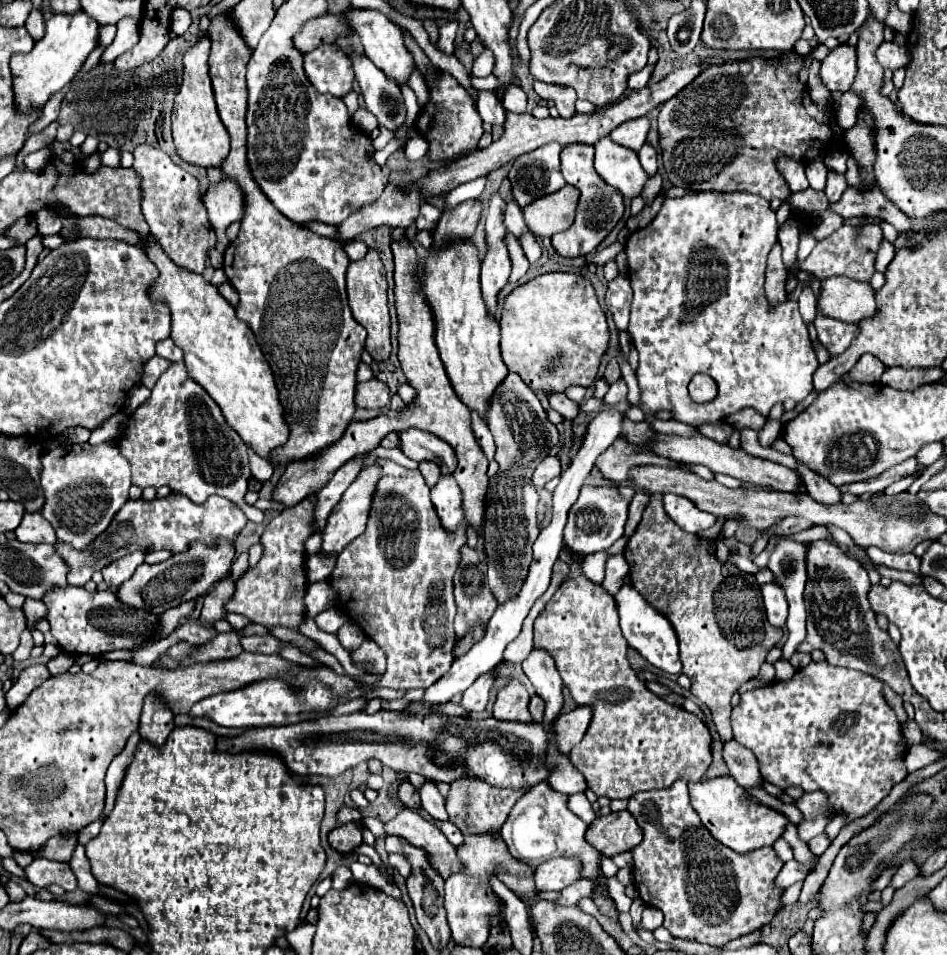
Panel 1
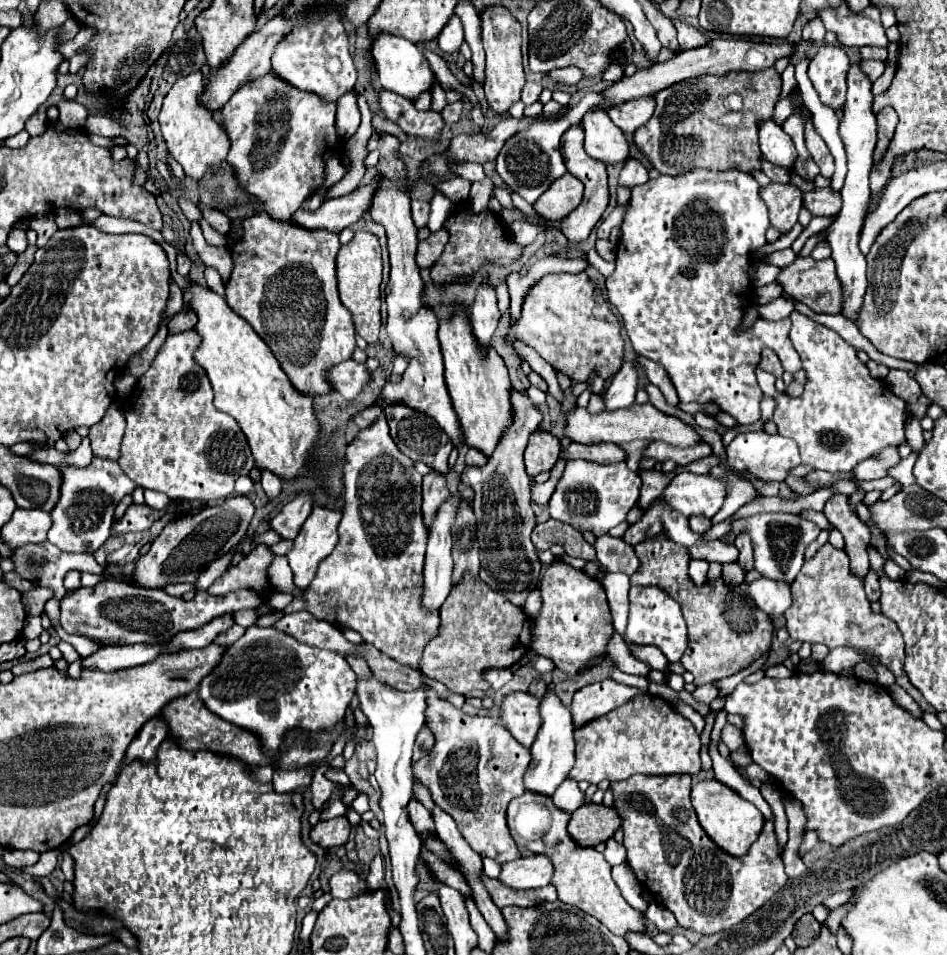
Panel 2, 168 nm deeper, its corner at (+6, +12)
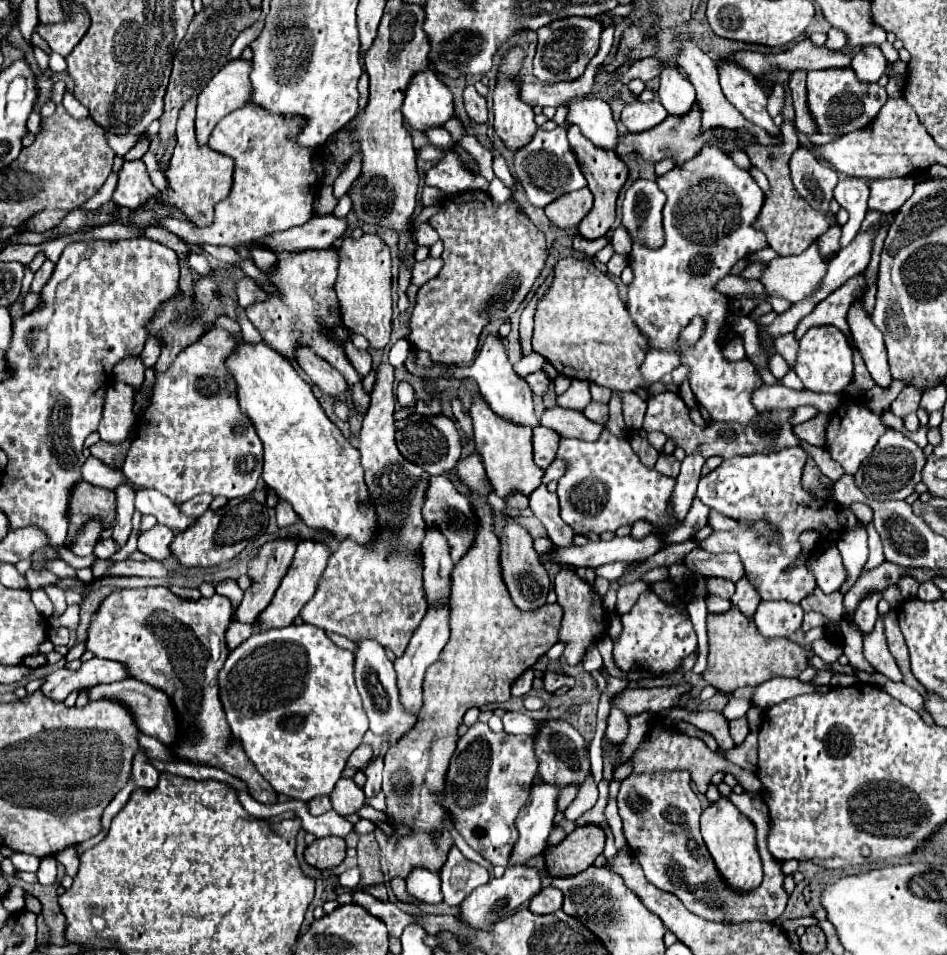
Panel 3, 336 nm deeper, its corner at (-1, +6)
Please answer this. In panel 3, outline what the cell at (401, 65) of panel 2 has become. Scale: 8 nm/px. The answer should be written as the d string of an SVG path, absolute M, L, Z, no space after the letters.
M418 73L410 81L402 113L416 131L426 131L426 127L444 127L444 123L454 117L452 93L436 73Z

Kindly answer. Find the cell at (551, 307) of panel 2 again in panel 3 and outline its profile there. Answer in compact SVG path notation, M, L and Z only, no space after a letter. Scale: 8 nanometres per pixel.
M566 257L556 263L554 281L536 305L532 347L548 363L552 363L558 373L582 373L584 381L618 391L636 391L638 387L644 387L646 395L650 398L650 385L643 381L638 371L638 365L642 365L642 359L648 353L646 339L642 339L642 331L634 327L634 321L626 311L626 303L618 295L616 283L608 275L598 271L594 263L586 257Z

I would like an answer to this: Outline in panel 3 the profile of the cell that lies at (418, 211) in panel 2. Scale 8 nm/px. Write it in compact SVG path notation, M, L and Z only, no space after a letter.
M424 223L418 229L418 233L416 233L416 243L418 245L424 245L424 247L432 247L436 241L438 241L438 233L428 223Z

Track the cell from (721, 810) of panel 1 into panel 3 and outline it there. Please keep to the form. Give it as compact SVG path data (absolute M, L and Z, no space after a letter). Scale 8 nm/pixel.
M720 799L702 813L702 837L726 885L738 893L754 891L762 883L762 861L756 847L756 827L730 799Z

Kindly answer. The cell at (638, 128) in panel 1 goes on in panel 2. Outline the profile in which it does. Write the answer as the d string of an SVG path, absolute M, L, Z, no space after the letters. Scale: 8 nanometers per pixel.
M639 97L639 101L627 101L611 107L607 115L623 133L635 133L651 119L653 109L655 109L653 97Z

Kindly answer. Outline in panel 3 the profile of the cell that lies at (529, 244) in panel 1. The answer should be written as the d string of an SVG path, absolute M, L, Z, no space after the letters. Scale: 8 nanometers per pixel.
M494 177L494 179L488 183L488 193L490 193L492 201L496 201L496 203L504 203L506 199L512 197L510 189L508 189L498 177Z

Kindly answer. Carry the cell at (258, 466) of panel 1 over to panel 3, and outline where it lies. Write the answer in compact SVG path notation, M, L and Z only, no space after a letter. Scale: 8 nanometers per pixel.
M278 501L276 515L278 515L278 527L290 527L298 521L298 515L294 513L294 509L284 501Z

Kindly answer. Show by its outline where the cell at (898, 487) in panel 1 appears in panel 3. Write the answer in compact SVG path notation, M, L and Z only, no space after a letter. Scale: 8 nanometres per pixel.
M856 502L851 504L849 508L856 515L859 521L862 522L862 524L867 525L869 522L872 521L873 512L868 505Z

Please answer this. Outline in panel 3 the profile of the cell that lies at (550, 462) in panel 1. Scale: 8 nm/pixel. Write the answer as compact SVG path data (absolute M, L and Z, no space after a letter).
M542 425L534 427L534 435L532 435L534 463L536 463L540 469L546 469L546 467L556 459L558 441L560 441L560 437L558 437L552 429L546 429L546 427L542 427Z

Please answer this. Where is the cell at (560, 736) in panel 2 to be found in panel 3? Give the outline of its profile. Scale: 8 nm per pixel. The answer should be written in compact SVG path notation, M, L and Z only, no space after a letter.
M548 783L532 787L530 799L516 819L518 841L508 867L526 865L546 849L546 839L552 831L552 819L556 815L556 795L558 789Z

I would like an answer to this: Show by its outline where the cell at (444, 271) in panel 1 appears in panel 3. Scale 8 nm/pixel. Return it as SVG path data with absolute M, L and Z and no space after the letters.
M480 395L474 399L470 407L470 417L474 421L476 451L482 455L494 493L502 499L508 499L514 493L530 497L530 493L542 483L542 475L544 475L544 471L532 459L532 429L500 419L490 411L490 407L486 407Z

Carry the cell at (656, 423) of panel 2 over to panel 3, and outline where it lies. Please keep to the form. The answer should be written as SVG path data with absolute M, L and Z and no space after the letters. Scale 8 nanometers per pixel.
M550 407L540 417L540 425L556 431L560 437L576 437L582 441L596 441L602 433L602 425L586 419L582 411L572 411L564 407Z

